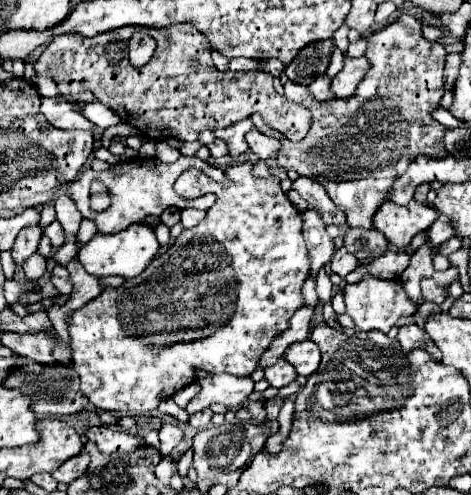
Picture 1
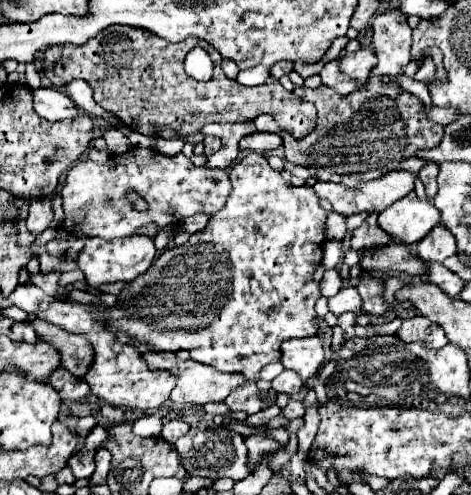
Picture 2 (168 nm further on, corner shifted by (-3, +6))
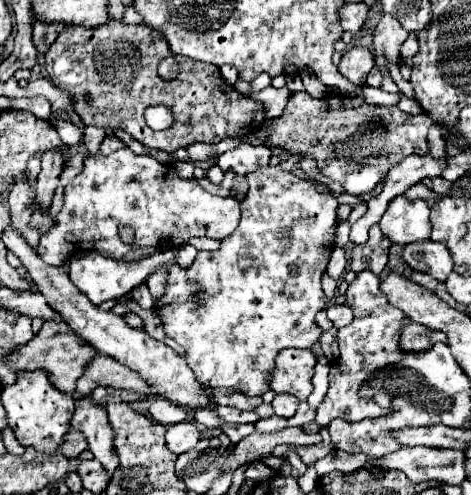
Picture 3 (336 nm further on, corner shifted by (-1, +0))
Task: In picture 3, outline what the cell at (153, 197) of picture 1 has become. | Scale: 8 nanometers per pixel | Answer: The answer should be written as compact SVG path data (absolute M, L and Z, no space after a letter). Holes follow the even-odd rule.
M123 148L123 150L117 150L117 152L113 152L113 154L109 154L109 156L103 156L103 154L95 154L95 156L89 156L87 160L85 160L85 166L83 166L83 172L79 174L79 176L75 176L69 184L67 184L67 188L65 188L65 202L63 202L63 208L61 208L61 212L55 216L55 220L53 220L53 226L47 230L47 232L43 232L41 234L41 240L39 240L39 256L47 262L47 264L51 264L51 266L63 266L63 262L69 258L69 244L73 244L75 246L75 250L95 250L95 252L99 252L99 254L103 254L103 256L107 256L107 258L117 258L117 260L121 260L129 250L131 250L131 246L129 244L123 244L121 240L119 240L119 226L121 224L127 224L127 226L131 226L133 230L135 230L135 246L155 246L155 248L177 248L177 246L181 246L181 244L187 244L187 240L191 240L191 238L195 238L195 236L207 236L207 238L213 238L213 240L223 240L225 236L229 236L229 234L233 234L233 230L237 228L237 224L239 224L239 218L241 218L241 214L239 214L239 202L235 200L235 198L221 198L221 196L213 196L213 194L209 194L209 192L205 192L195 180L183 180L183 178L179 178L177 176L177 172L171 168L171 166L165 166L165 164L161 164L161 162L157 162L155 158L151 158L151 156L137 156L137 154L133 154L129 148Z

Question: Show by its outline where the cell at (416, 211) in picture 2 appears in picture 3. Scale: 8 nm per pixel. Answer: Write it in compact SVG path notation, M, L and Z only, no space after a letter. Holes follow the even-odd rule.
M401 194L391 200L387 212L379 222L379 228L393 244L401 246L417 240L429 240L431 236L429 206L423 198L409 200Z

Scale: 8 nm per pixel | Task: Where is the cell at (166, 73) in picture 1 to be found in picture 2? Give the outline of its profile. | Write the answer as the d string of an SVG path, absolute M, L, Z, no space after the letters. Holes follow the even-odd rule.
M109 26L85 44L87 46L51 46L45 50L43 66L47 72L55 62L65 66L65 76L51 80L53 86L61 90L67 82L71 82L71 78L85 80L93 88L93 98L99 106L117 114L125 126L141 134L185 138L189 134L197 134L209 122L247 122L255 120L259 114L271 114L275 122L295 138L305 136L317 124L315 106L311 102L303 102L293 92L287 92L273 76L269 76L269 84L261 86L243 86L227 76L211 78L209 82L197 82L191 78L183 68L185 54L195 46L207 48L207 52L211 48L199 38L187 38L185 42L171 44L157 34L149 34L149 30ZM111 34L115 40L113 44ZM113 64L125 66L117 68Z

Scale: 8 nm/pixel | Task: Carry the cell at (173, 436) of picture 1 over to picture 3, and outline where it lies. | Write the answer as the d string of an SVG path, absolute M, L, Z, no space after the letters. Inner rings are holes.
M179 422L167 428L167 448L175 454L189 452L199 442L199 428L193 422Z

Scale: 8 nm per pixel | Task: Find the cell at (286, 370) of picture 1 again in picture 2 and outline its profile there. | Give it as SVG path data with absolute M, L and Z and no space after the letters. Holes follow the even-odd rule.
M283 370L277 378L273 378L271 384L275 392L287 392L287 394L299 394L299 390L303 388L303 380L299 378L299 374L293 374L291 370Z

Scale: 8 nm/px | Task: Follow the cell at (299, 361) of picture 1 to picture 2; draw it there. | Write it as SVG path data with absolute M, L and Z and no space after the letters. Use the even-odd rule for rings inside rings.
M319 336L291 338L283 342L281 354L283 354L281 356L283 366L295 370L303 378L303 382L313 378L325 362L325 350L321 346Z

